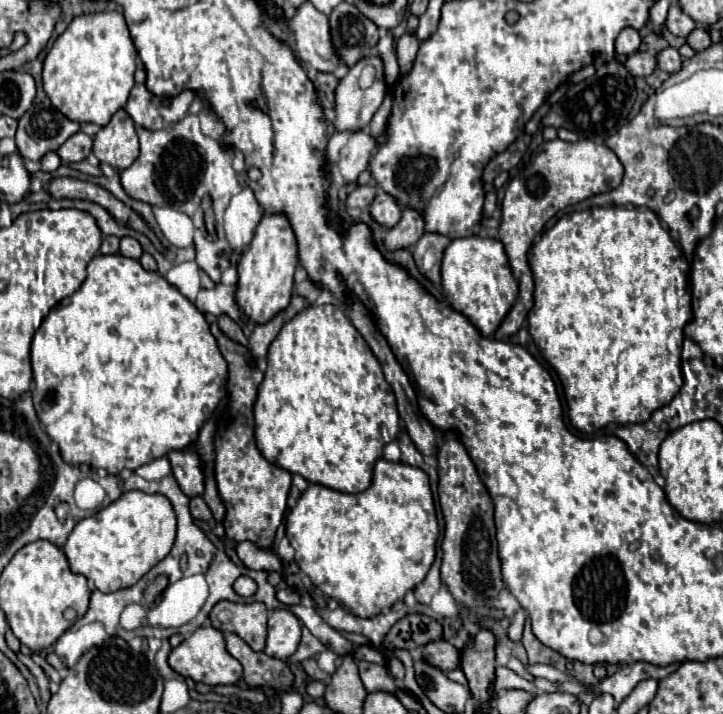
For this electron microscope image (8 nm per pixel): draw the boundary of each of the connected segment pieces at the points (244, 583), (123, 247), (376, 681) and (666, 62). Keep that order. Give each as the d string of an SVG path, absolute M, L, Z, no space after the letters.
M240 576L234 583L234 590L242 597L250 597L255 594L257 585L249 576Z
M122 237L122 239L120 239L120 253L122 253L124 257L130 257L130 259L140 259L142 247L140 247L140 243L138 243L136 239L132 239L132 237Z
M360 661L360 663L358 663L358 669L360 669L360 679L362 679L366 691L388 691L388 693L398 691L396 681L394 681L394 677L386 671L386 667L376 665L376 663Z
M674 47L662 49L662 51L656 55L656 61L658 61L658 69L662 69L662 71L666 71L666 73L676 73L676 71L682 67L680 53L678 53Z

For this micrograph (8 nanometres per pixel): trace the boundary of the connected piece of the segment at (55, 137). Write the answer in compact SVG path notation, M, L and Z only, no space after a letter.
M40 103L18 119L16 147L24 159L40 161L48 151L58 151L76 131L80 131L80 123L70 121L56 107Z

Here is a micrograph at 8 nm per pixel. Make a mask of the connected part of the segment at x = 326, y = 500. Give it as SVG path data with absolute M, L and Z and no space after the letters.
M378 459L374 465L372 485L362 493L342 493L312 483L302 491L294 509L286 515L286 537L296 551L294 561L322 589L324 595L336 599L342 607L360 617L374 617L382 609L392 607L406 591L414 589L428 573L440 535L434 499L428 475L418 467Z

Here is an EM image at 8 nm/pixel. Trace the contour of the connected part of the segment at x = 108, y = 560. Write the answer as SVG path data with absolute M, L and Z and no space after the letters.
M126 491L108 507L76 523L68 535L64 553L74 573L82 573L88 583L104 593L112 593L138 583L158 561L162 561L176 539L176 513L168 497L160 493Z

